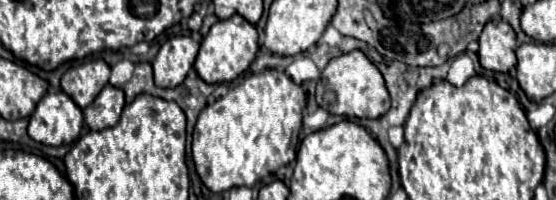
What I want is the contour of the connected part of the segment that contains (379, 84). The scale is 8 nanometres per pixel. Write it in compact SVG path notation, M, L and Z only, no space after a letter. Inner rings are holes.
M351 51L341 57L335 57L327 63L321 73L315 91L317 105L331 115L341 115L347 119L379 119L389 111L389 93L385 89L385 81L377 67L365 57L361 51Z

